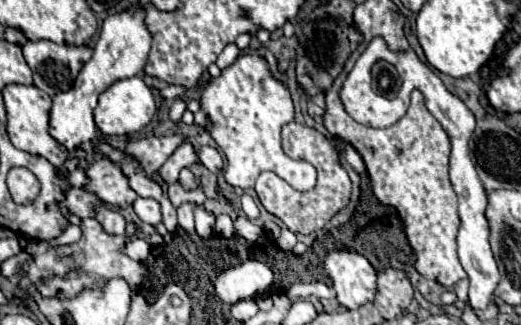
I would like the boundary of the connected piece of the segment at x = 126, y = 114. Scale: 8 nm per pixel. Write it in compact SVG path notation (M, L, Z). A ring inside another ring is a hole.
M133 76L133 78L125 78L125 80L111 84L99 96L99 104L95 108L95 124L107 136L135 134L153 120L155 112L157 112L157 106L155 106L155 98L153 98L149 86L143 82L143 78Z

